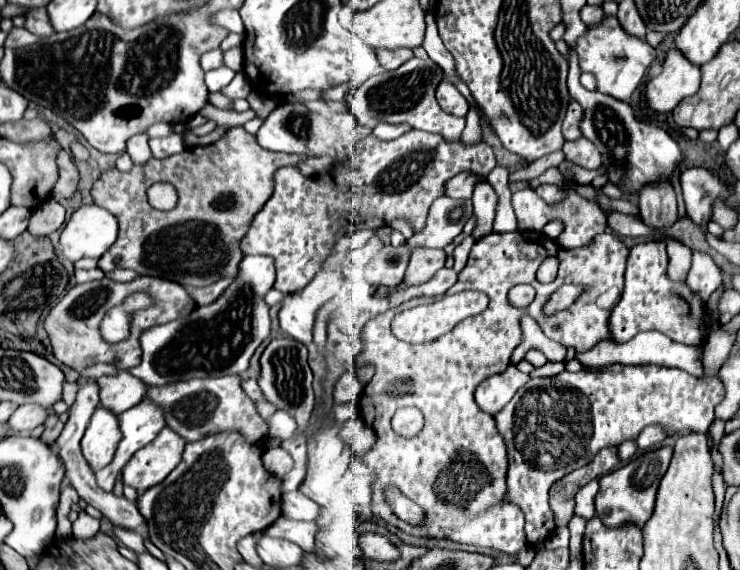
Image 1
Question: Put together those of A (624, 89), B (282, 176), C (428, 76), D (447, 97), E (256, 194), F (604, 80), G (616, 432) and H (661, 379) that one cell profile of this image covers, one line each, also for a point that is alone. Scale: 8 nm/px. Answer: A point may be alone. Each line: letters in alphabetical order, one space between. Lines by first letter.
A F
B
C
D
E
G H

